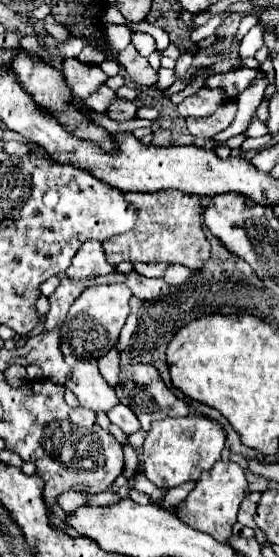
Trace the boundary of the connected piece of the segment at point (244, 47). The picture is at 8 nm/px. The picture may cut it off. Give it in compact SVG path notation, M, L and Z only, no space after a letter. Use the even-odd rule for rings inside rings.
M253 26L239 44L239 56L241 58L251 58L251 56L255 56L255 52L261 46L263 46L263 32L261 32L259 26Z

